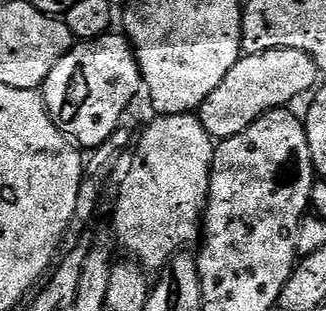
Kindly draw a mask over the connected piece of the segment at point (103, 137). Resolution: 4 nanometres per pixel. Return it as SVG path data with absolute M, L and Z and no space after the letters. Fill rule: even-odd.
M115 34L76 42L65 57L57 61L41 88L43 104L57 129L83 149L94 149L109 141L120 130L119 122L131 102L144 90L135 48L126 34Z

